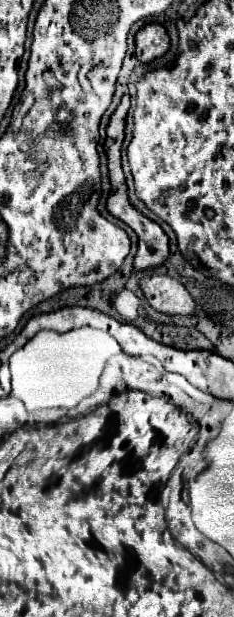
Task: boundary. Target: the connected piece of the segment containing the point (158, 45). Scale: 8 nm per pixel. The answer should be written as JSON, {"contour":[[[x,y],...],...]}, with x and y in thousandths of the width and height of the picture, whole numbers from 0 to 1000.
{"contour":[[[628,41],[577,57],[585,99],[628,105],[722,83],[722,57],[688,41]]]}

